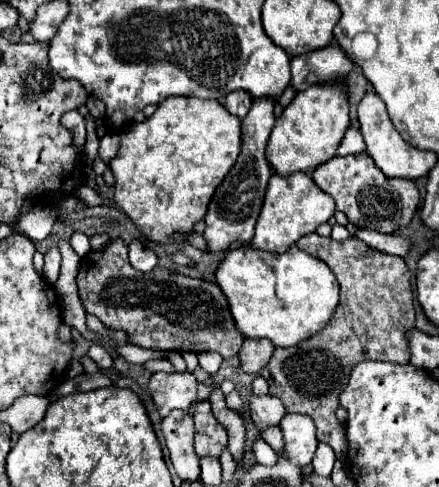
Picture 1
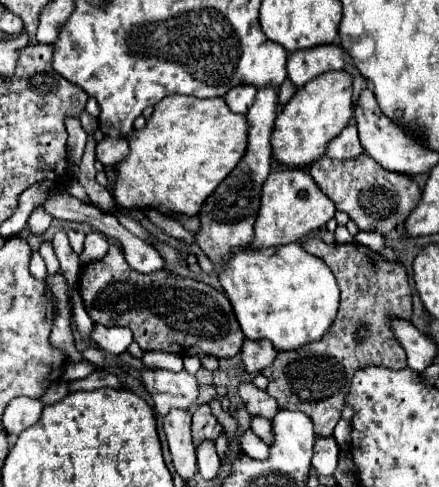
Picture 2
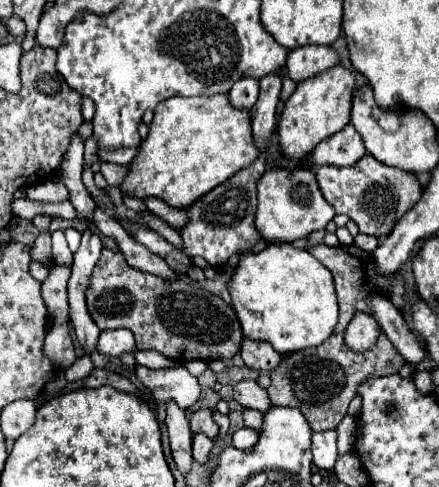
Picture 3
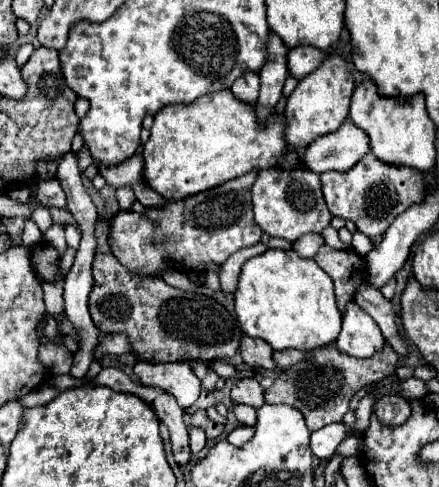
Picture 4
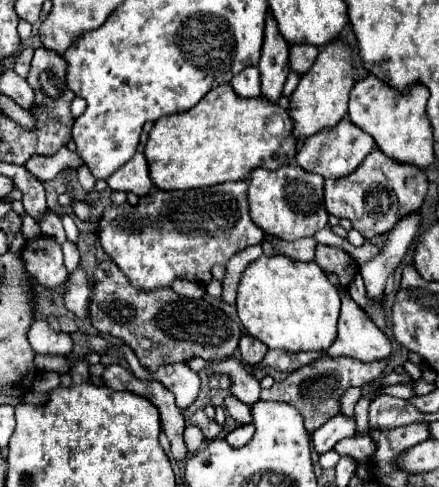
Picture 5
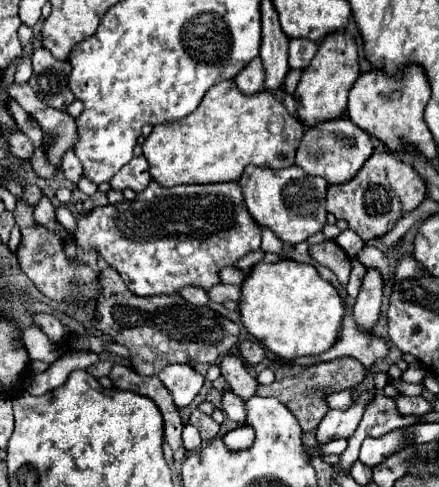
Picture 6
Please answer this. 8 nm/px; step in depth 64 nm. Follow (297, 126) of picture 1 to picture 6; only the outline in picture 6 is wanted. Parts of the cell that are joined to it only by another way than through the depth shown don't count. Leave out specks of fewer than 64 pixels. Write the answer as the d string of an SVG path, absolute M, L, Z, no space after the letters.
M340 32L326 36L318 44L318 52L312 58L310 66L304 70L298 88L294 92L294 98L298 100L296 118L306 128L312 128L314 124L320 124L324 120L340 118L346 112L348 92L358 76L360 76L360 64L358 64L358 46L354 38L350 34L340 34Z

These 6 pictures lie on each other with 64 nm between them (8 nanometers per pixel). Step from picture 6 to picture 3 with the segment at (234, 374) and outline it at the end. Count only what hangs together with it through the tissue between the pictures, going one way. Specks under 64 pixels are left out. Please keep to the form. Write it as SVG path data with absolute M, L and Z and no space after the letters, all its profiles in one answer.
M242 380L234 386L234 400L238 400L244 408L268 412L272 408L272 402L268 398L268 392L258 386L256 380Z

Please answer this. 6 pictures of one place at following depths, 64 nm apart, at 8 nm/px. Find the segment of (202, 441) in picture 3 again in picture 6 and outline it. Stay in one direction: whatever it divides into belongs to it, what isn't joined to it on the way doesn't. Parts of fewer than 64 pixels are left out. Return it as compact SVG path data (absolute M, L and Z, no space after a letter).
M188 424L186 428L184 428L184 432L182 432L182 438L184 438L184 446L186 446L186 450L198 450L200 446L202 446L202 438L200 438L200 432L192 426L192 424Z

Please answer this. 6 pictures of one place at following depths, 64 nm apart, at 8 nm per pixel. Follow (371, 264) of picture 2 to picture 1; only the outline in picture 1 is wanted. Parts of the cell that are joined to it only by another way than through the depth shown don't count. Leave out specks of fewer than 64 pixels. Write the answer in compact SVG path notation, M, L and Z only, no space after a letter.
M306 234L296 242L302 250L306 250L310 256L320 258L336 276L340 284L340 302L338 308L334 310L330 322L310 338L298 342L296 346L288 348L276 348L270 362L264 366L260 376L268 382L270 394L278 396L288 412L292 414L306 414L314 420L316 424L316 436L320 442L328 444L338 460L344 460L346 450L348 450L348 440L346 432L340 420L336 420L336 408L338 396L344 390L344 384L348 382L350 370L364 362L364 360L388 360L388 362L398 362L406 364L410 360L410 350L408 350L408 334L414 330L414 306L412 306L412 286L410 286L410 270L406 262L398 256L378 252L370 246L366 246L362 240L356 236L346 238L344 242L336 242L332 238L322 238L318 234Z

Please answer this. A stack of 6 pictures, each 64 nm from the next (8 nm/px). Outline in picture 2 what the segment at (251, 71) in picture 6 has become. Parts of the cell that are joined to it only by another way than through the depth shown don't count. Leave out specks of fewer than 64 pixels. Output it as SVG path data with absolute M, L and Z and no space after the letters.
M236 86L232 88L232 92L228 92L226 96L226 104L232 112L236 114L246 114L254 102L254 96L256 96L256 90L254 88L248 88L248 86Z

